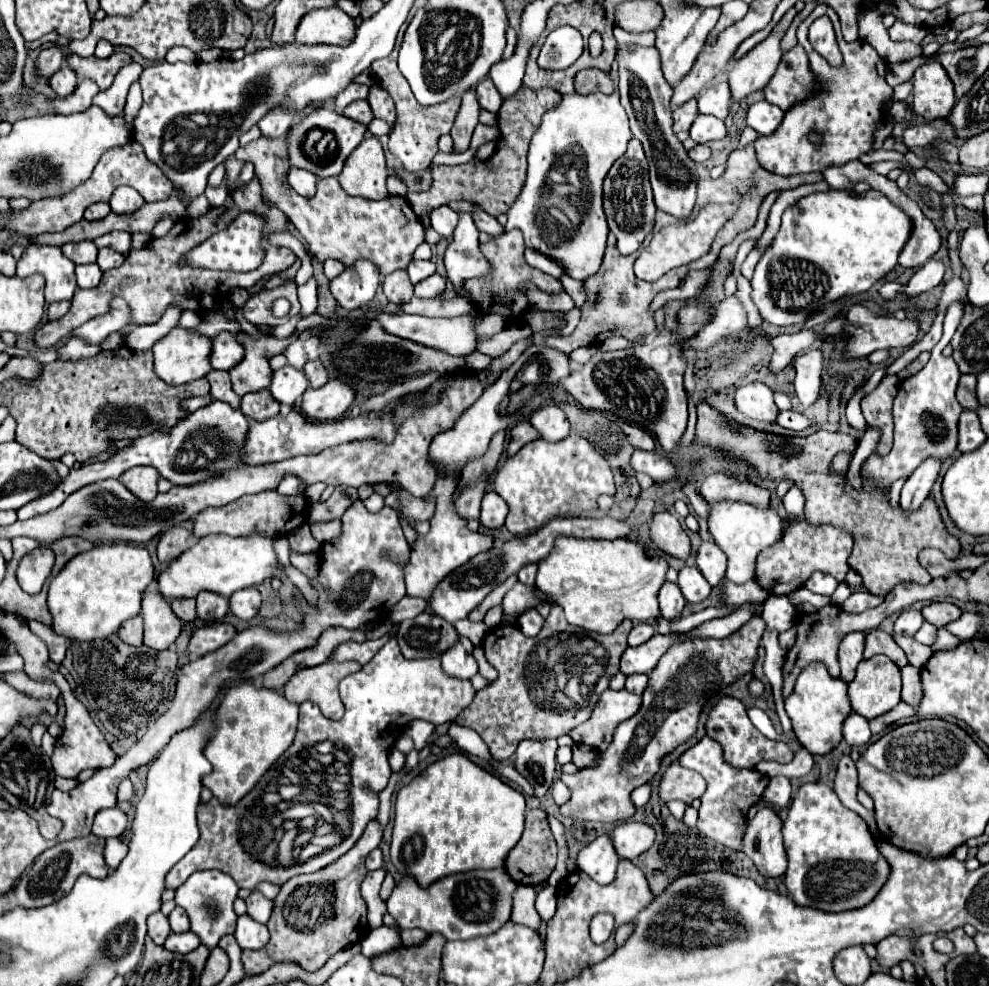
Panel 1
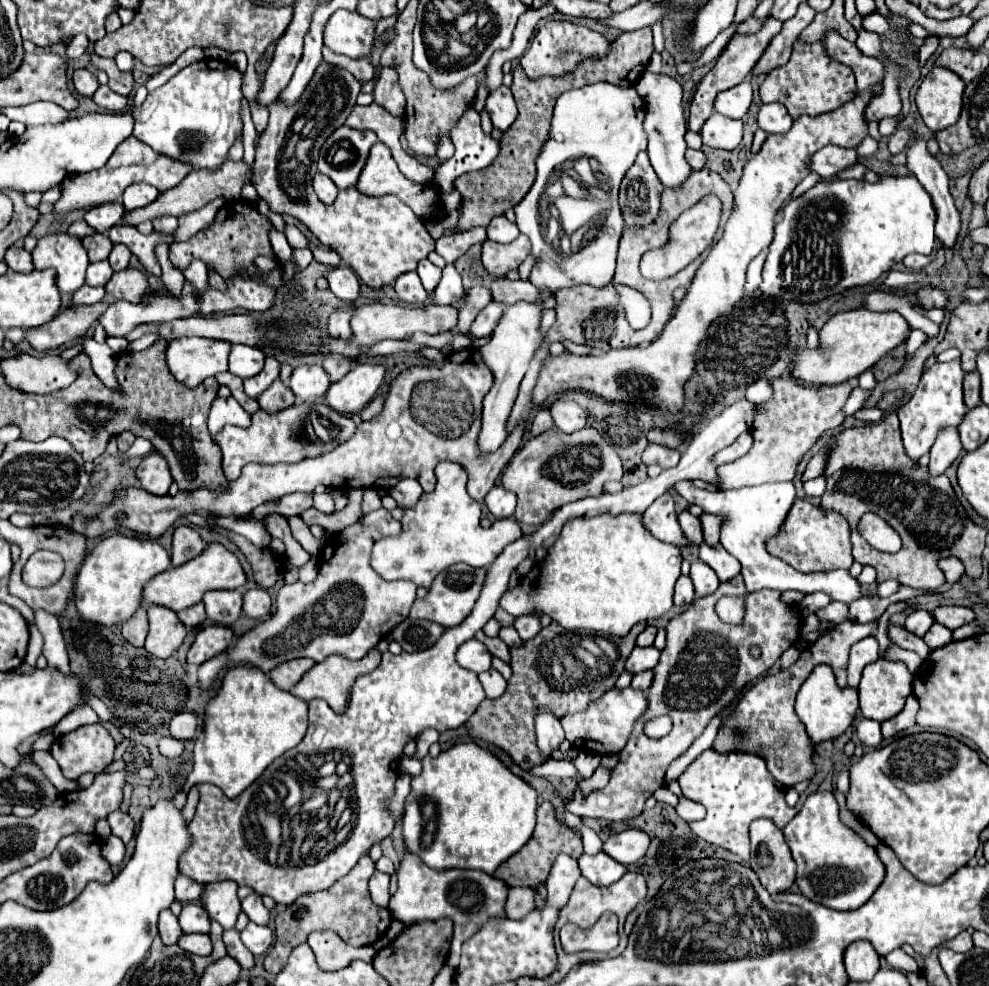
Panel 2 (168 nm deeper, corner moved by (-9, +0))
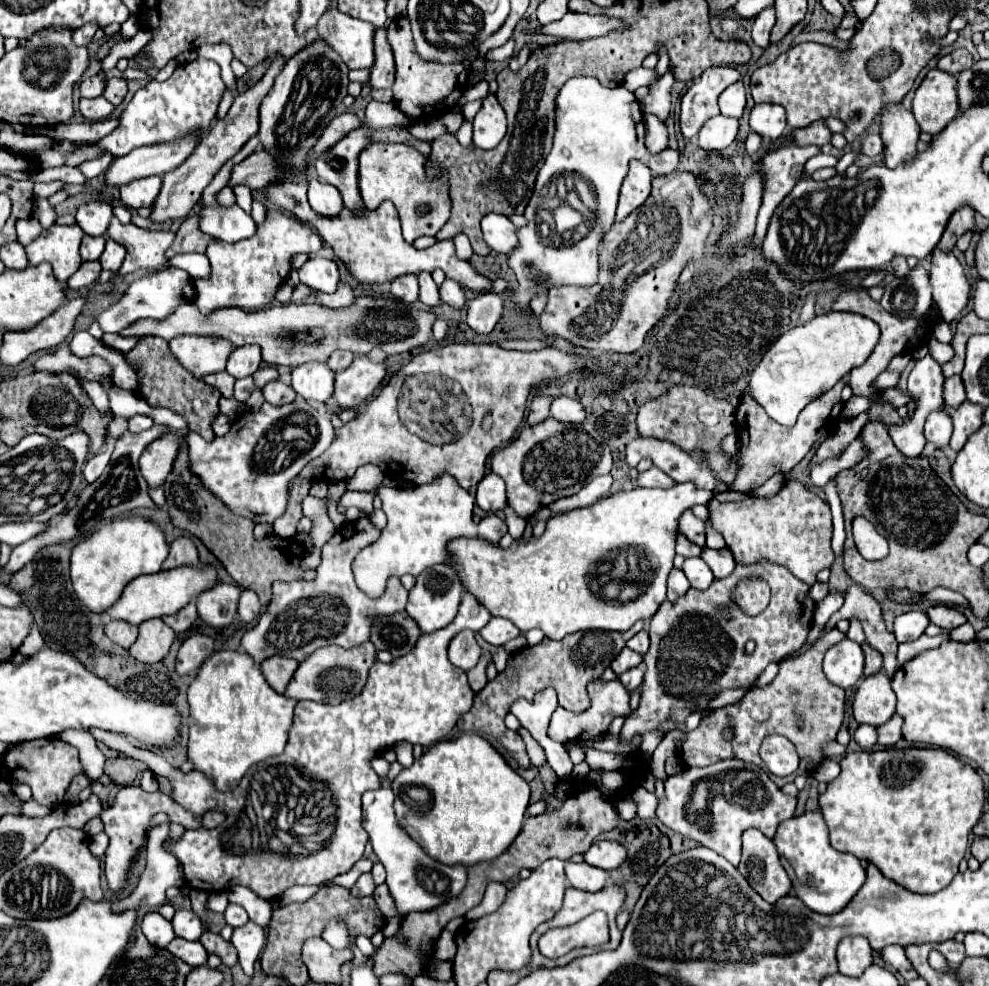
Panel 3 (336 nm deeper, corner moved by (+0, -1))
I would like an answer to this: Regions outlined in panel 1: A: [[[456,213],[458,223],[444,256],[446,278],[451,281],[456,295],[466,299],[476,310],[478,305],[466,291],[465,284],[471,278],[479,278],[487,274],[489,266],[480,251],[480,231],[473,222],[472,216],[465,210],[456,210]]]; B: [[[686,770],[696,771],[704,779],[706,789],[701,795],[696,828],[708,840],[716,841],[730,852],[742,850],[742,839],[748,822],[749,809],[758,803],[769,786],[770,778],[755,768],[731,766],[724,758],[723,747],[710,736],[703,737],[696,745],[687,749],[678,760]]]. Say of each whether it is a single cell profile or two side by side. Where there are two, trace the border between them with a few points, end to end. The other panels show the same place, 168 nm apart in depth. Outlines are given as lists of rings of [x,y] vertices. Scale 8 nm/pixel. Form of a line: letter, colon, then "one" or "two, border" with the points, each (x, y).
A: one
B: one

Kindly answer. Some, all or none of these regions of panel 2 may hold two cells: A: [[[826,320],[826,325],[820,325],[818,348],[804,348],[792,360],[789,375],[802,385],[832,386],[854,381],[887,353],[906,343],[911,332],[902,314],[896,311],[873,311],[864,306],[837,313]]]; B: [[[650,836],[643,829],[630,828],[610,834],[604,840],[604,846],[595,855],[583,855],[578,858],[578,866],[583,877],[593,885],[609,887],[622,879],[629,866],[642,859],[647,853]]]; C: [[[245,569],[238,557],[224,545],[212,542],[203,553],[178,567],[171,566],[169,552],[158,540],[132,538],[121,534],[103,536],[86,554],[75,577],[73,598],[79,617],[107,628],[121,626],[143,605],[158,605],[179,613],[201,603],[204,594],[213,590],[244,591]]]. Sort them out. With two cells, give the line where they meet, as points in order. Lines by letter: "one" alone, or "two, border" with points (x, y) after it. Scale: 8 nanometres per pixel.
A: one
B: two, border (603, 851), (615, 858), (627, 867)
C: two, border (171, 567), (156, 574), (143, 587), (142, 602), (144, 604)

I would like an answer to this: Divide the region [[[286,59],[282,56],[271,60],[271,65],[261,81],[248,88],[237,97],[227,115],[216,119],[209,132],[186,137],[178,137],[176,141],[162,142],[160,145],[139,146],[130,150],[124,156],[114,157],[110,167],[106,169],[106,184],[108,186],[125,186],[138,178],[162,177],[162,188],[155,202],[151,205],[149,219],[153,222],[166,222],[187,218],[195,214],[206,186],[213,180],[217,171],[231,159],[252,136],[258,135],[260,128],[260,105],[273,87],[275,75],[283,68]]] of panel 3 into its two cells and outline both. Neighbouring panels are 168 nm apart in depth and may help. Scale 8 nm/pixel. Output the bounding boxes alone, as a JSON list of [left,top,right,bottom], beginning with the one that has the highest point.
[[149,56,286,222],[106,135,200,187]]

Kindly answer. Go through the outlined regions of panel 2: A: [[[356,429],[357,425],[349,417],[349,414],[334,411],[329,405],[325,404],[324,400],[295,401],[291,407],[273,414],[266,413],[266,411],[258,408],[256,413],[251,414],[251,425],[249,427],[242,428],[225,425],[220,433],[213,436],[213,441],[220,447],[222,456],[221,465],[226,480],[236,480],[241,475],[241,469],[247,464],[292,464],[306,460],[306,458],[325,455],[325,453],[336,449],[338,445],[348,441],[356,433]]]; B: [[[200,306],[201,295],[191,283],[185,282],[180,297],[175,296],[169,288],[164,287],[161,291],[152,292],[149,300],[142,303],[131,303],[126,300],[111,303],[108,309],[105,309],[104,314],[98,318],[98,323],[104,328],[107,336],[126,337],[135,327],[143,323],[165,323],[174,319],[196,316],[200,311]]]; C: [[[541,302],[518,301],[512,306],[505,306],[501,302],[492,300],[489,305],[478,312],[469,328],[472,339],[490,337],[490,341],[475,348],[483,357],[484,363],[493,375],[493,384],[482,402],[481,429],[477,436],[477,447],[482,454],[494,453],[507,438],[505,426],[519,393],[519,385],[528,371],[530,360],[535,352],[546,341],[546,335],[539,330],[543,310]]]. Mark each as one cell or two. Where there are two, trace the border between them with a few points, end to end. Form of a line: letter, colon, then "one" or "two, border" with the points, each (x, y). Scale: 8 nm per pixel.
A: one
B: one
C: two, border (505, 306), (498, 320), (491, 334)

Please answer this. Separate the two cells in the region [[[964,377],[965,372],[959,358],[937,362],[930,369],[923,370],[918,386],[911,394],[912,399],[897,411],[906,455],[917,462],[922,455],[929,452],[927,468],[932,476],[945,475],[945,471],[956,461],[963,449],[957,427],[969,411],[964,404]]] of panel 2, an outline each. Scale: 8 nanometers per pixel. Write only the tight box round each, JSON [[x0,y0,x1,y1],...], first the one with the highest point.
[[897,360,966,462],[928,428,962,476]]

